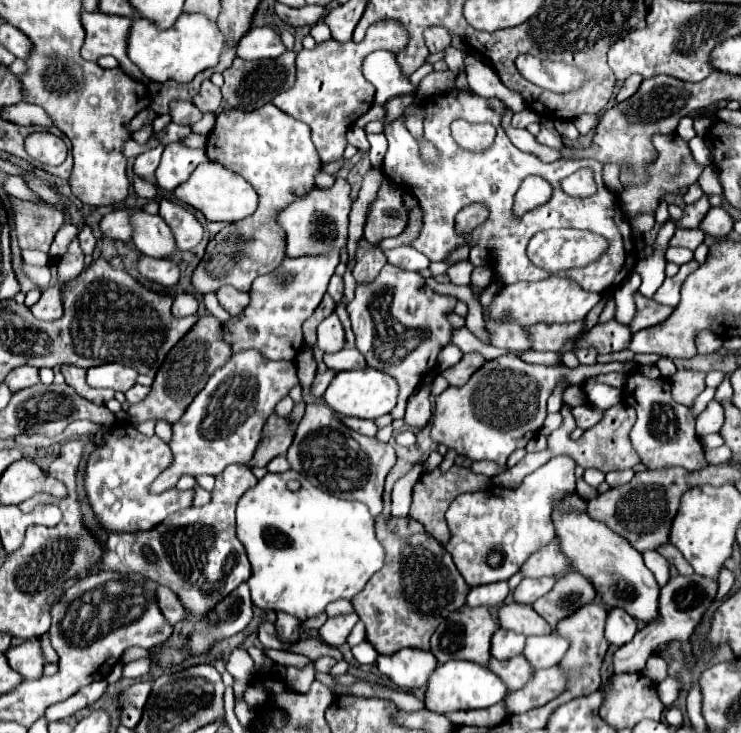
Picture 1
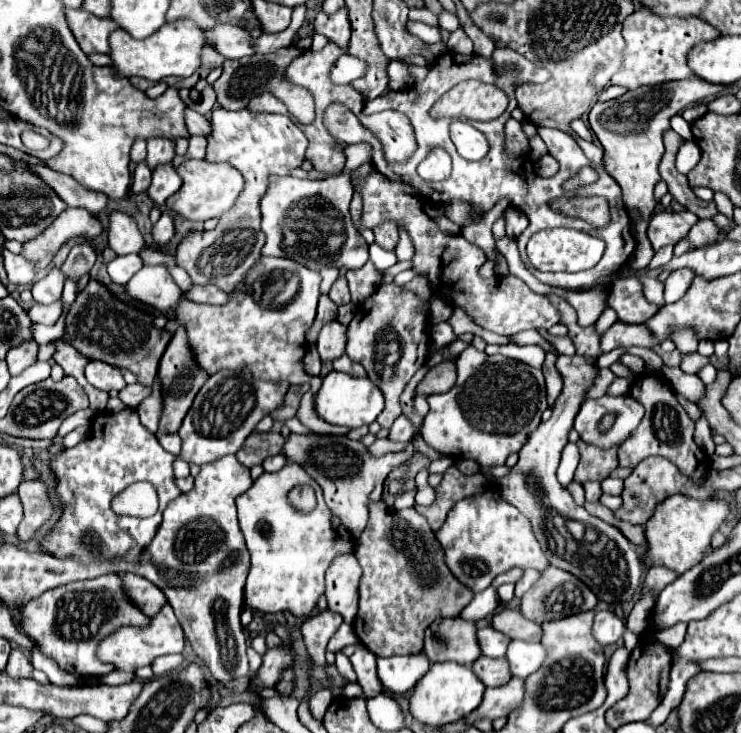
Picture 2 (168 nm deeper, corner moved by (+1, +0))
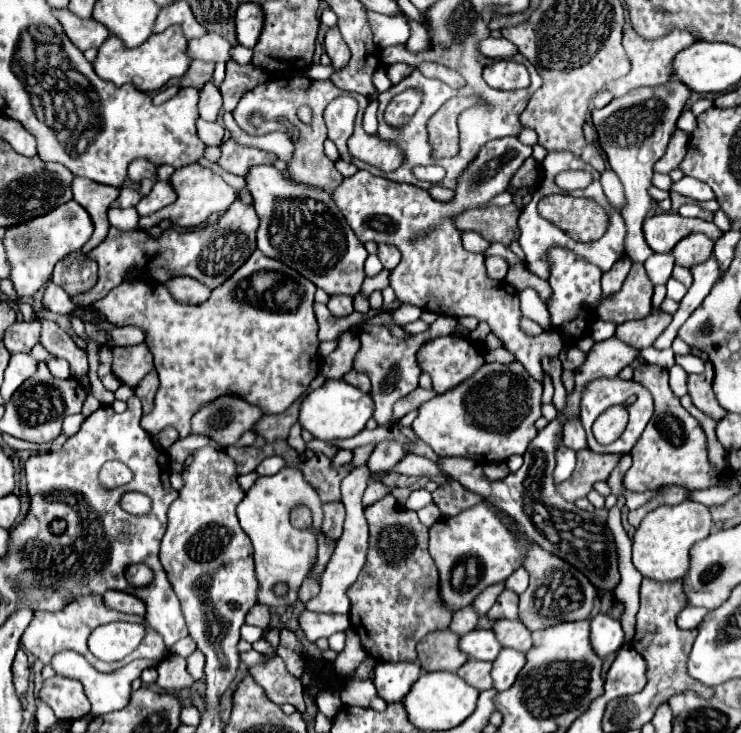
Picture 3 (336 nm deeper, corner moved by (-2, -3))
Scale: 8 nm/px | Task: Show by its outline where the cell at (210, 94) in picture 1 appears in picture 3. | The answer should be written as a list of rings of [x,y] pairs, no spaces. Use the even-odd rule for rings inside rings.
[[[212,82],[204,84],[202,86],[202,92],[200,92],[200,102],[198,102],[200,118],[204,118],[206,122],[216,122],[220,108],[222,108],[220,90]]]

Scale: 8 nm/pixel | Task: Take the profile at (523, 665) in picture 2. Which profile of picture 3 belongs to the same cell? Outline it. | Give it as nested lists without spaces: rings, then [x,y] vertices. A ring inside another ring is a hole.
[[[504,648],[496,660],[492,662],[492,680],[494,680],[494,688],[498,692],[504,692],[512,686],[512,682],[516,680],[520,668],[526,664],[526,656],[522,652],[516,652],[512,648]]]

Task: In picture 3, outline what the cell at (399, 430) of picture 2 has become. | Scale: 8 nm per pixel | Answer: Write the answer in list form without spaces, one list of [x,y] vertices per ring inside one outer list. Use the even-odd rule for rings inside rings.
[[[380,442],[380,444],[372,450],[366,466],[368,466],[370,472],[392,470],[392,468],[404,458],[404,454],[406,454],[406,452],[404,452],[404,448],[402,448],[400,444],[396,444],[396,442]]]

